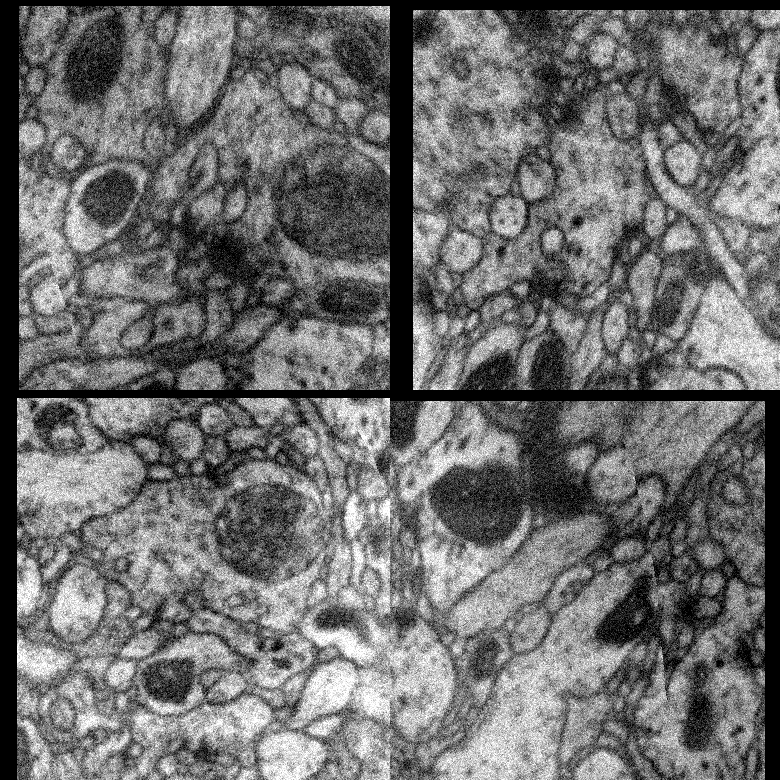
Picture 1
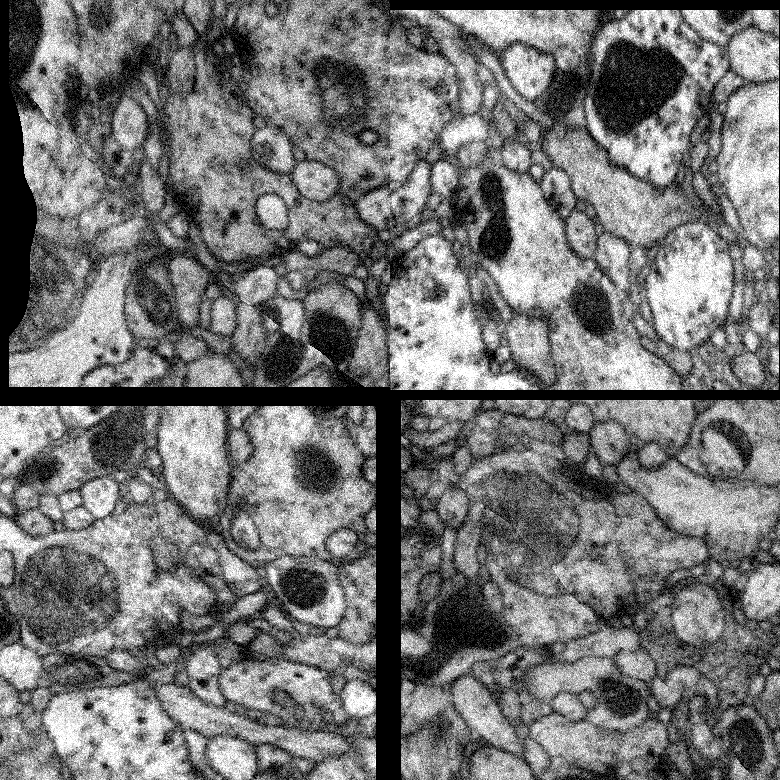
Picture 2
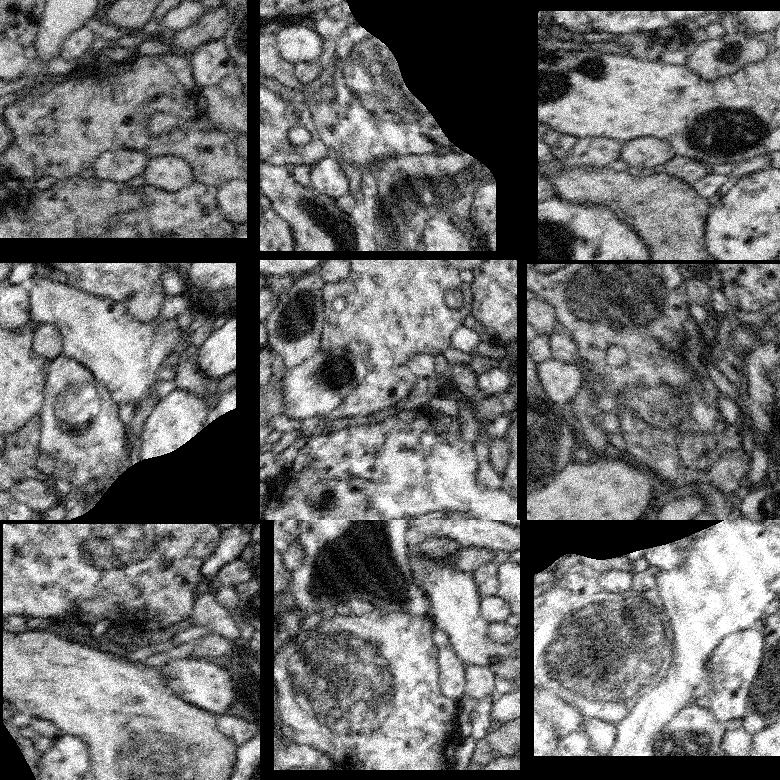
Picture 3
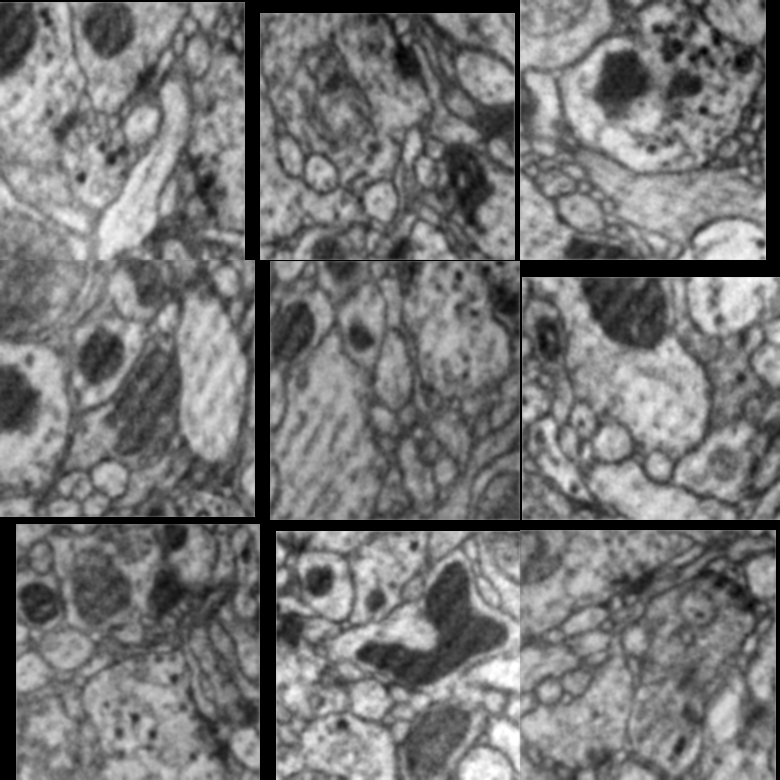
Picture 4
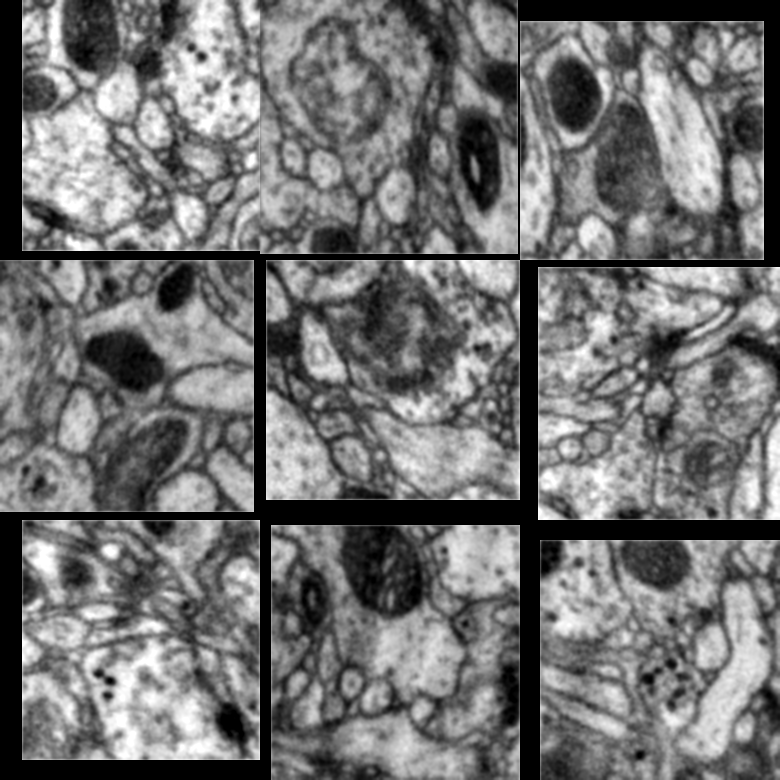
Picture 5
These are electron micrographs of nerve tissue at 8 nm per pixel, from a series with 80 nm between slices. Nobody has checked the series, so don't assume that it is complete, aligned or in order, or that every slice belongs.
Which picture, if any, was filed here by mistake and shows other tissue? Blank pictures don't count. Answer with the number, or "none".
none

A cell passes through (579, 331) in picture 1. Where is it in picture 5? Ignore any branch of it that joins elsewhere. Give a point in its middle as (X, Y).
(744, 55)

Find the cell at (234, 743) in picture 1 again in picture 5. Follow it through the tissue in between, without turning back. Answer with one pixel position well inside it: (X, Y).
(610, 490)

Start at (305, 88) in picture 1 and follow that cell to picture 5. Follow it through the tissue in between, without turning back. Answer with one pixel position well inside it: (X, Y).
(598, 238)

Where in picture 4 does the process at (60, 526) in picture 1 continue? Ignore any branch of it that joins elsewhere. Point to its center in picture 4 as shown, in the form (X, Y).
(678, 514)

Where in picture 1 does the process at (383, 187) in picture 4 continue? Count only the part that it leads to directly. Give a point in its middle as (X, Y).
(462, 250)

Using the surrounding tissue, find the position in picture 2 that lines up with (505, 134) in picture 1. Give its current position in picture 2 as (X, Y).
(294, 100)

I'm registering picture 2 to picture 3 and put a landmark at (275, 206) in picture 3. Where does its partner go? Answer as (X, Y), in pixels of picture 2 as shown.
(344, 636)

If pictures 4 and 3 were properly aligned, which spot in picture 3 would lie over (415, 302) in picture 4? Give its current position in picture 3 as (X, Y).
(339, 444)

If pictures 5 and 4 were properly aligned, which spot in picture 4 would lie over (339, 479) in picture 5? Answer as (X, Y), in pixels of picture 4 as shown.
(564, 229)

